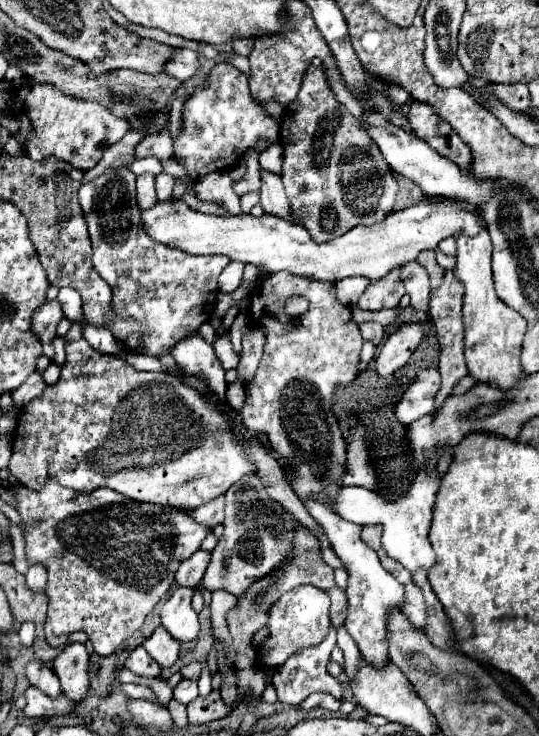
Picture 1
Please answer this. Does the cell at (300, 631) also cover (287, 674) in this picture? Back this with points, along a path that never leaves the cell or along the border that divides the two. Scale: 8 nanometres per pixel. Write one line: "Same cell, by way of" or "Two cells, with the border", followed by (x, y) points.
Two cells, with the border (273, 670), (282, 666), (283, 662), (286, 662), (287, 658), (291, 657), (291, 654), (298, 652), (300, 649), (319, 645), (327, 637), (328, 631)

